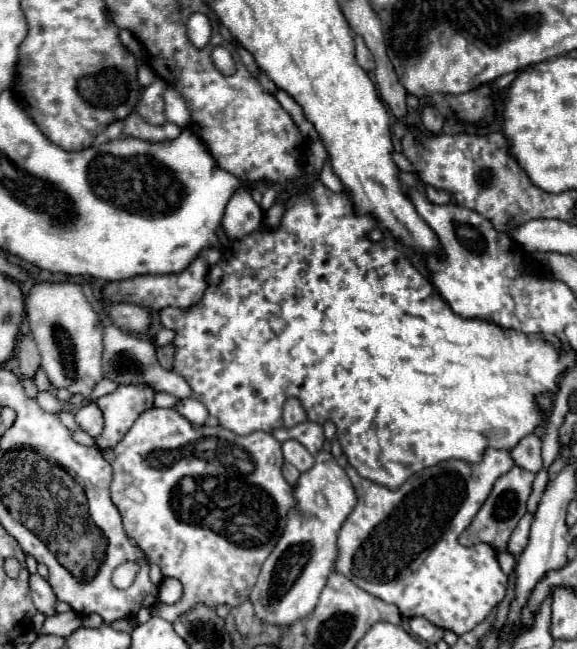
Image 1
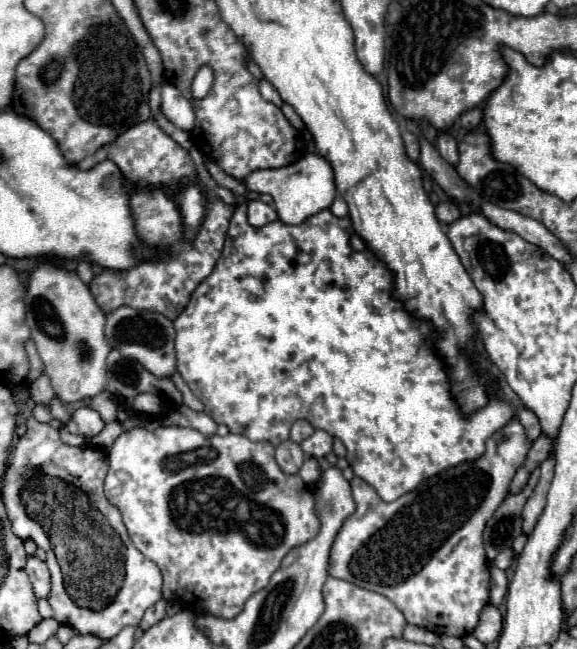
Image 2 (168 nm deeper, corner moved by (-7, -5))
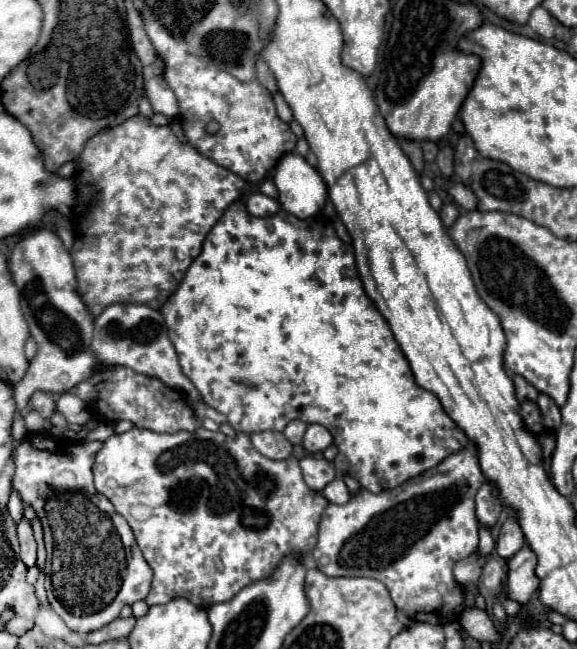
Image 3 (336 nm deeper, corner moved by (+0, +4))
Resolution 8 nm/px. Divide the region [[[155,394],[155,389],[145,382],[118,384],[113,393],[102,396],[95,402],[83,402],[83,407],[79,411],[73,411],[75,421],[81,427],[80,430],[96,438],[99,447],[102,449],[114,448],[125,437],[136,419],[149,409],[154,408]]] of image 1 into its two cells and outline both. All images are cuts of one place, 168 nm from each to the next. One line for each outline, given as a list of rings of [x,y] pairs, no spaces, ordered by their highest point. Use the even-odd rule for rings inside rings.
[[[118,384],[113,393],[95,401],[103,412],[105,428],[96,438],[99,447],[114,448],[128,433],[140,415],[154,408],[155,389],[150,384]]]
[[[94,401],[83,402],[83,407],[79,411],[73,411],[76,423],[80,430],[91,435],[93,438],[99,437],[105,428],[105,418],[103,412]]]

